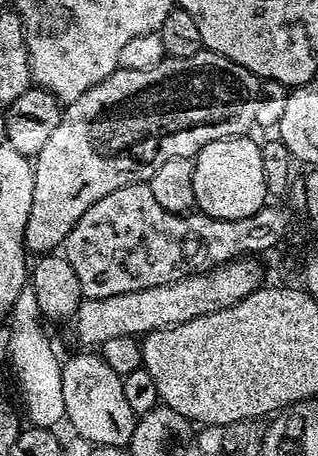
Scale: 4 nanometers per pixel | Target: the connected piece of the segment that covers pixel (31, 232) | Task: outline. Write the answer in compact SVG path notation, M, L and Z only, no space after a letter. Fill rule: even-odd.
M203 49L197 51L192 57L180 57L179 59L167 57L161 63L151 67L124 67L113 71L107 79L100 81L80 97L76 97L76 101L65 104L60 117L60 125L56 125L52 137L48 137L44 149L40 149L40 153L32 163L34 184L32 185L32 209L28 213L28 225L26 226L27 252L57 252L65 244L68 233L72 233L76 221L80 221L80 217L84 217L84 213L88 213L88 209L92 209L92 205L96 201L100 201L100 197L108 197L108 193L116 193L116 189L124 189L124 185L147 182L156 173L156 169L160 169L160 165L164 165L164 161L172 161L172 157L193 159L200 149L204 149L204 145L208 145L212 141L220 141L233 135L247 134L251 130L249 127L255 126L254 118L256 117L256 97L258 96L259 82L257 75L253 75L248 69L236 65L236 61L232 61L223 55L217 55L214 51Z

